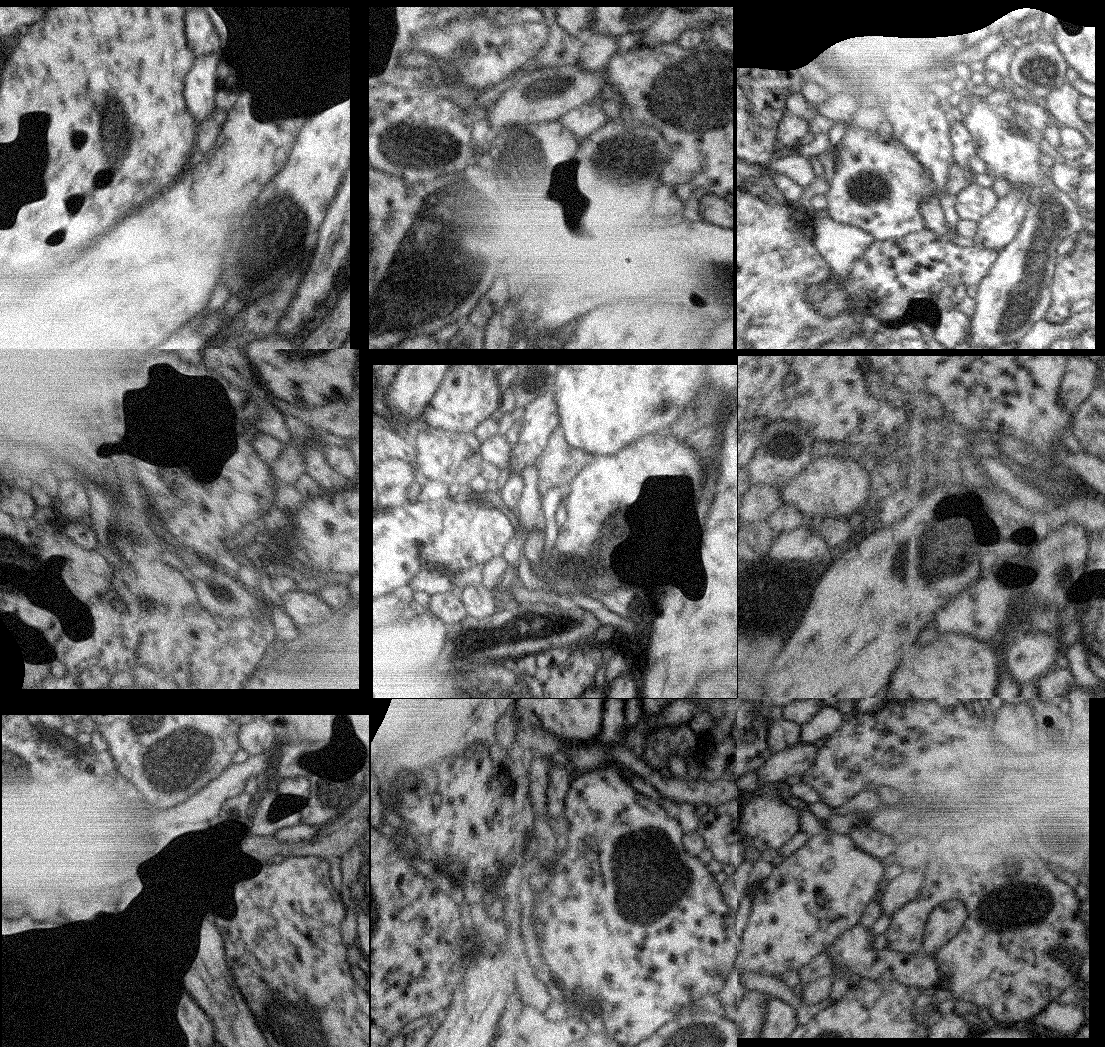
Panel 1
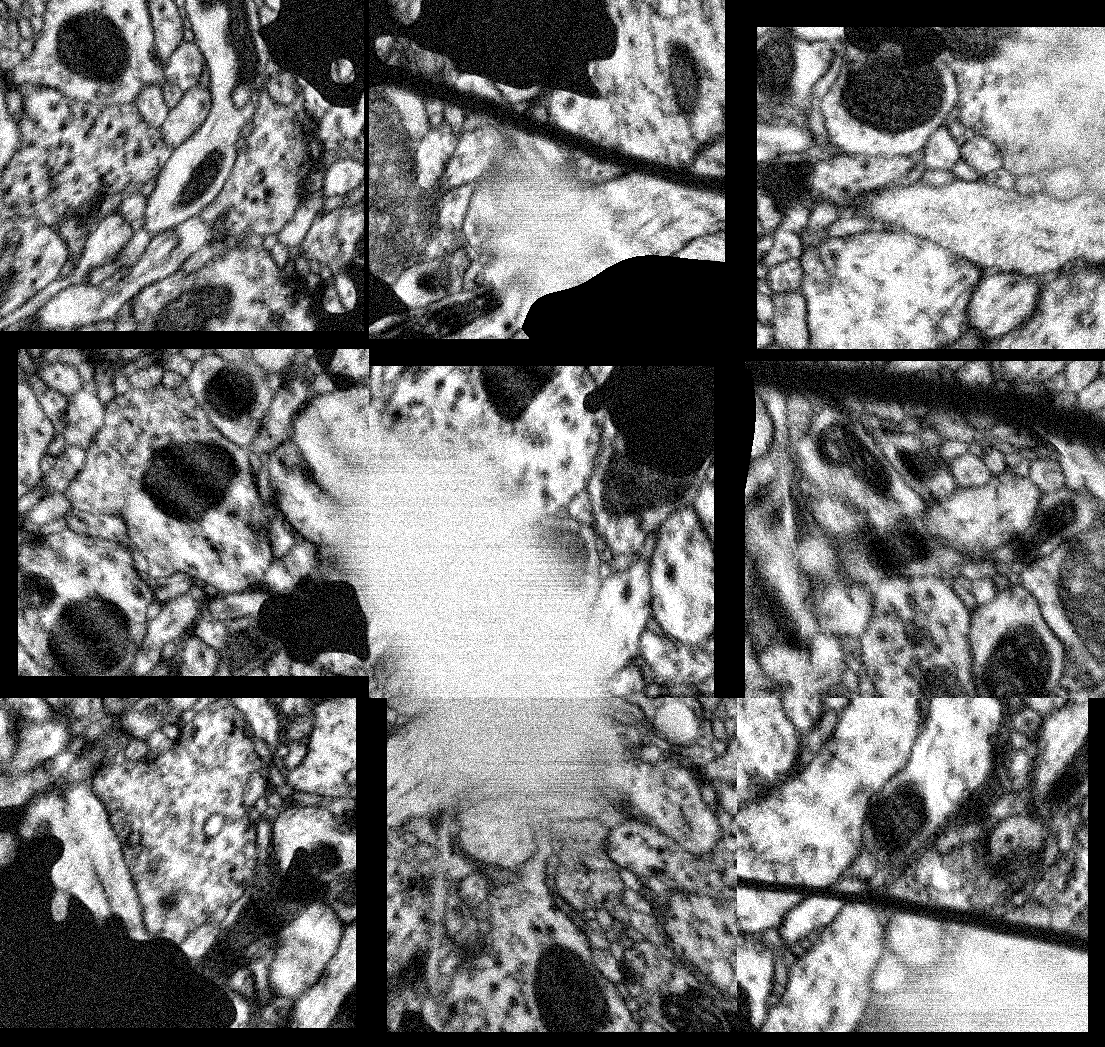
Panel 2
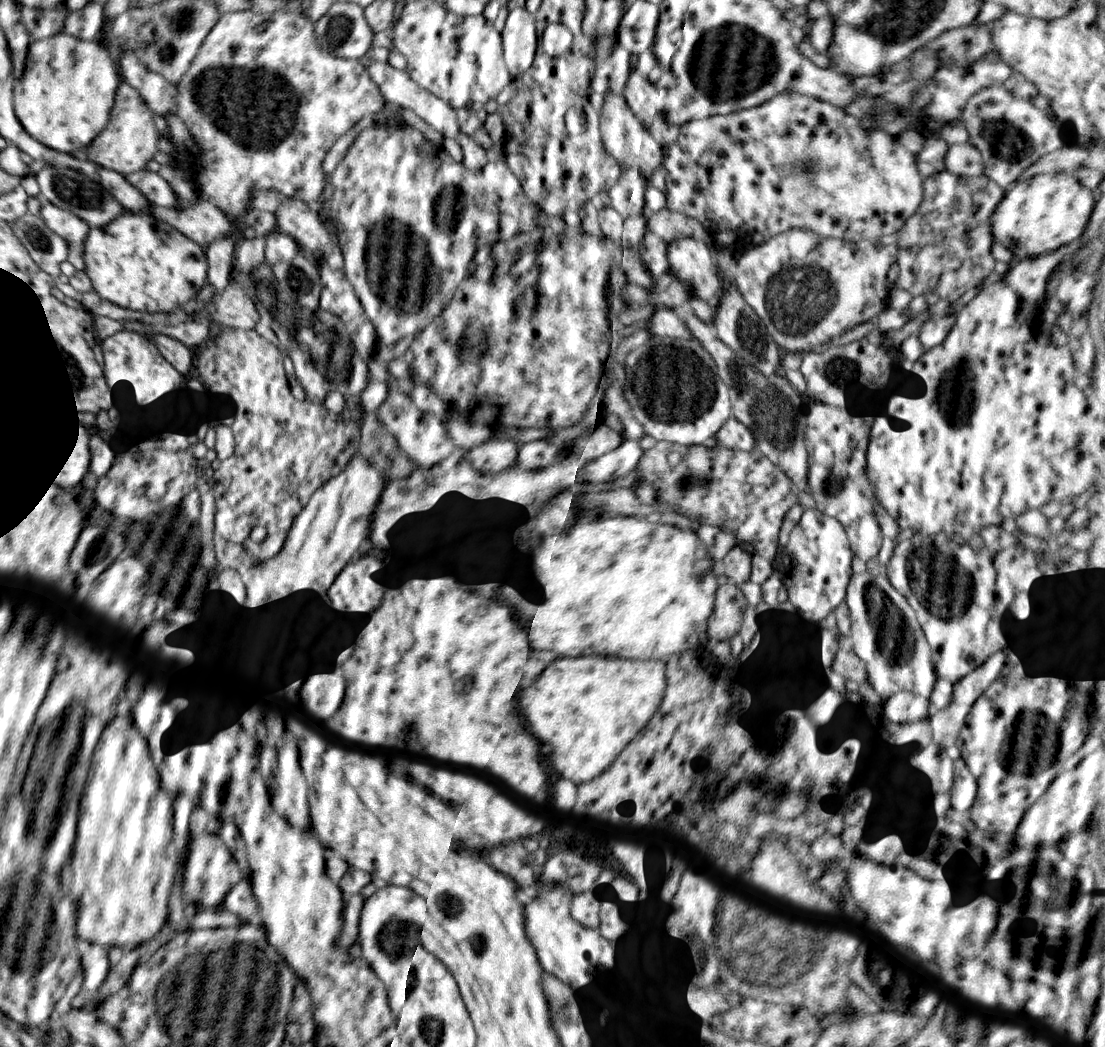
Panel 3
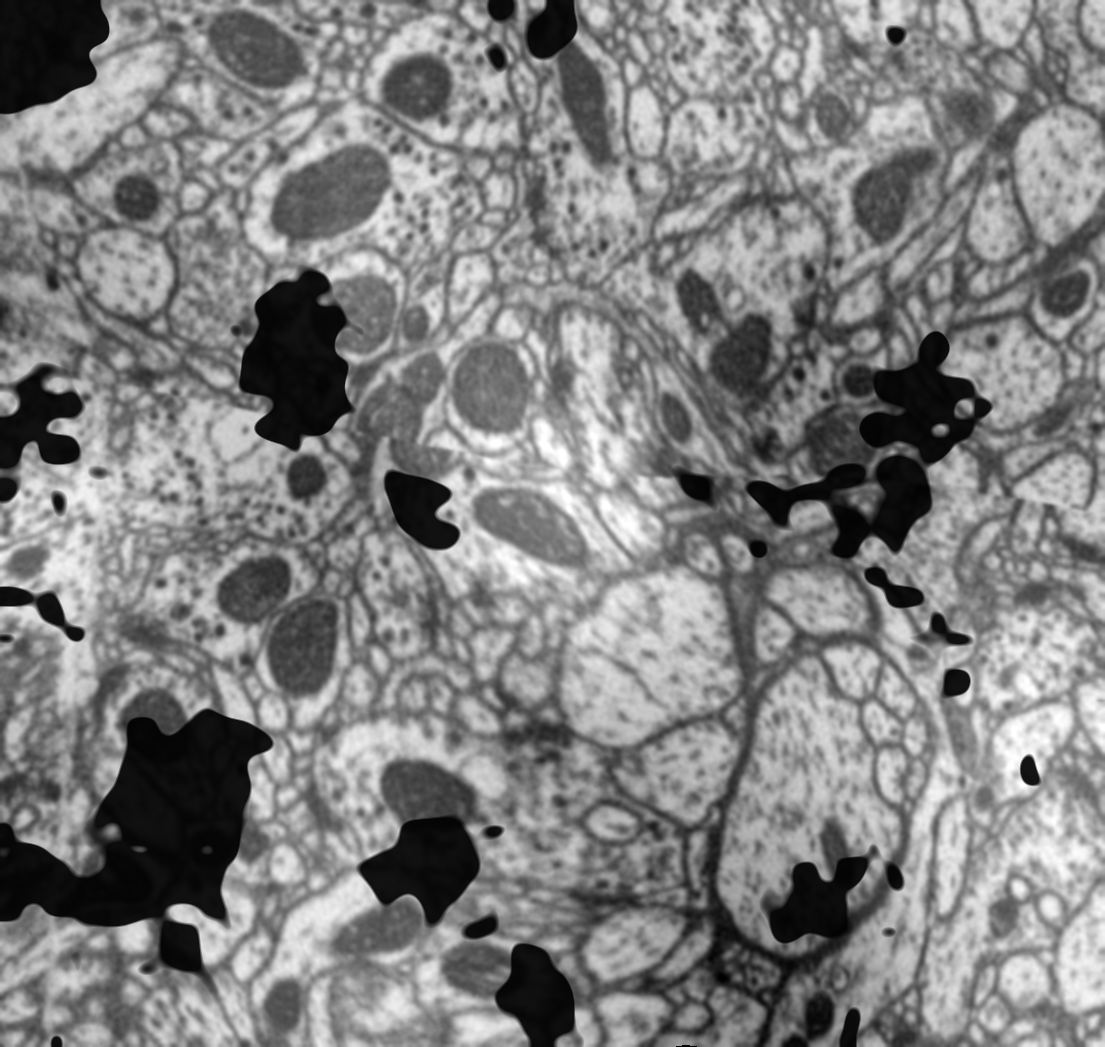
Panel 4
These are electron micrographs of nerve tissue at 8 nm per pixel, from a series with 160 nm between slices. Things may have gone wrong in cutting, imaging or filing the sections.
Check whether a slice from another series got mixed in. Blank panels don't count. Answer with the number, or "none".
none

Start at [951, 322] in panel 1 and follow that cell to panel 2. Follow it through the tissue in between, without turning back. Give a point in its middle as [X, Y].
[108, 241]

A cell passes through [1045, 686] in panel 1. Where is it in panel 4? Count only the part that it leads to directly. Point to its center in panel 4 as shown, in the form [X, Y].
[221, 287]

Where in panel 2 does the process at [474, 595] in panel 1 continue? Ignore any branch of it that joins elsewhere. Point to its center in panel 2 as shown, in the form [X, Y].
[1082, 460]

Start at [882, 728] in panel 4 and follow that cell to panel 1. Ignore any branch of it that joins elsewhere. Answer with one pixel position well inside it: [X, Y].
[203, 40]

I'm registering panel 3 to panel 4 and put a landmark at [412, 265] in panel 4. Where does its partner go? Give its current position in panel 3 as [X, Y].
[740, 261]

